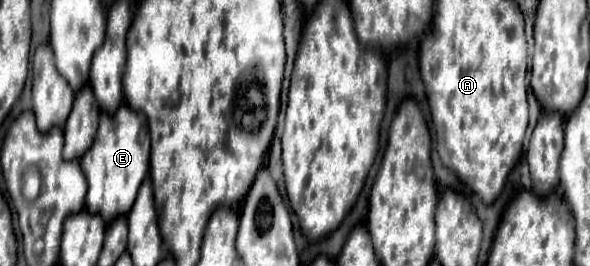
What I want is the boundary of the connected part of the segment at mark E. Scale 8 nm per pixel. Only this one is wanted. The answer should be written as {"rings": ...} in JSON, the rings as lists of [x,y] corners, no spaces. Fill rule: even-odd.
{"rings":[[[121,103],[113,115],[101,115],[93,147],[89,147],[89,151],[81,157],[81,169],[87,179],[87,211],[99,213],[107,223],[111,223],[117,215],[125,215],[135,201],[139,185],[149,175],[149,125],[145,115],[129,111],[129,105],[125,103]]]}

